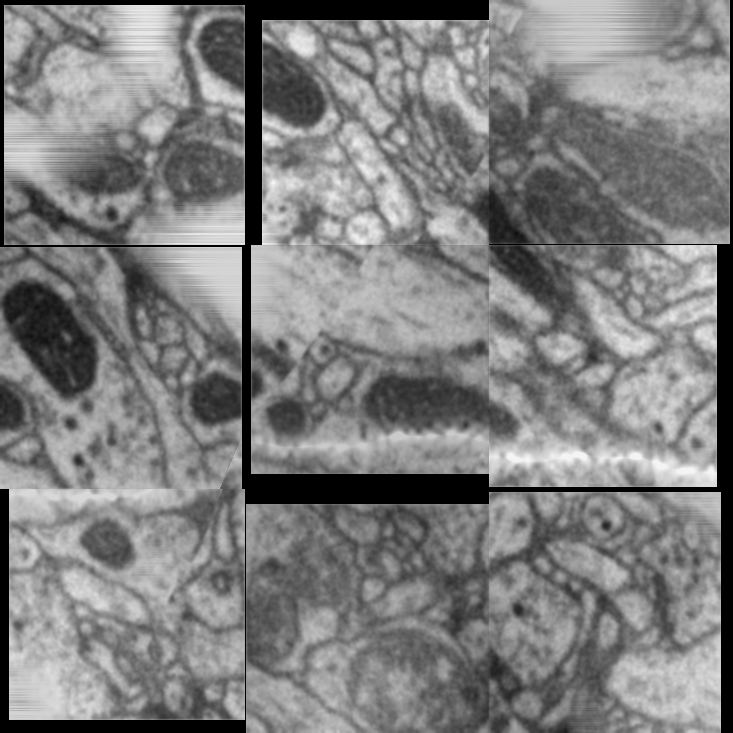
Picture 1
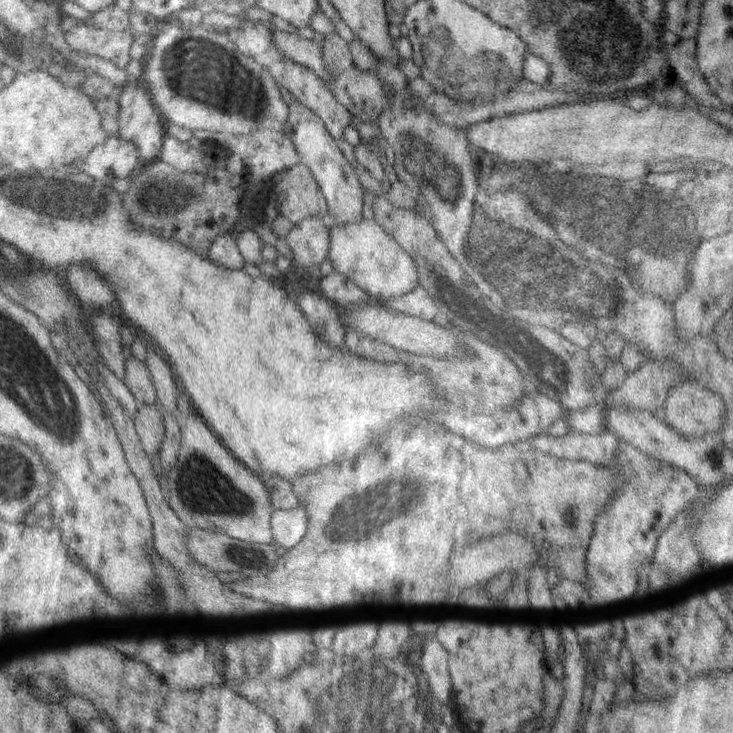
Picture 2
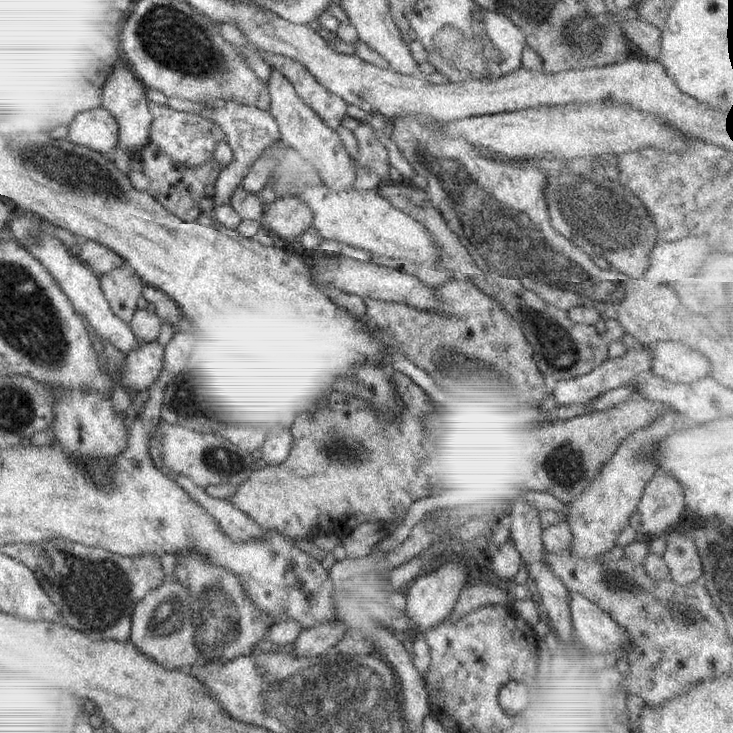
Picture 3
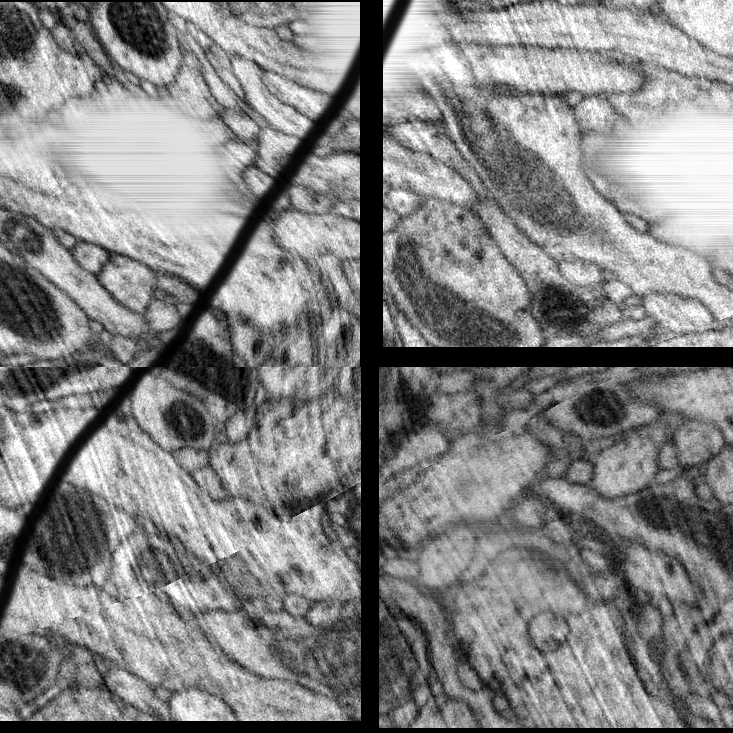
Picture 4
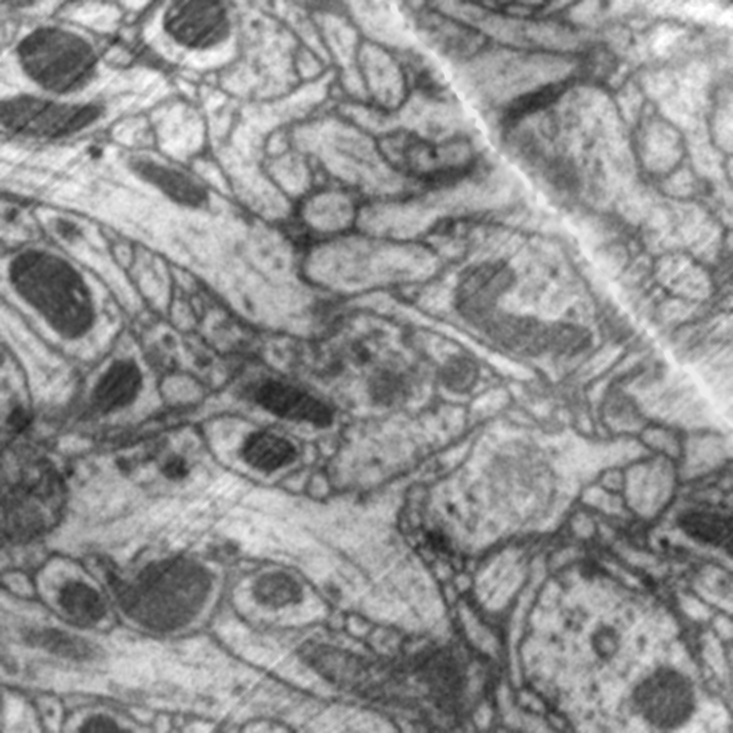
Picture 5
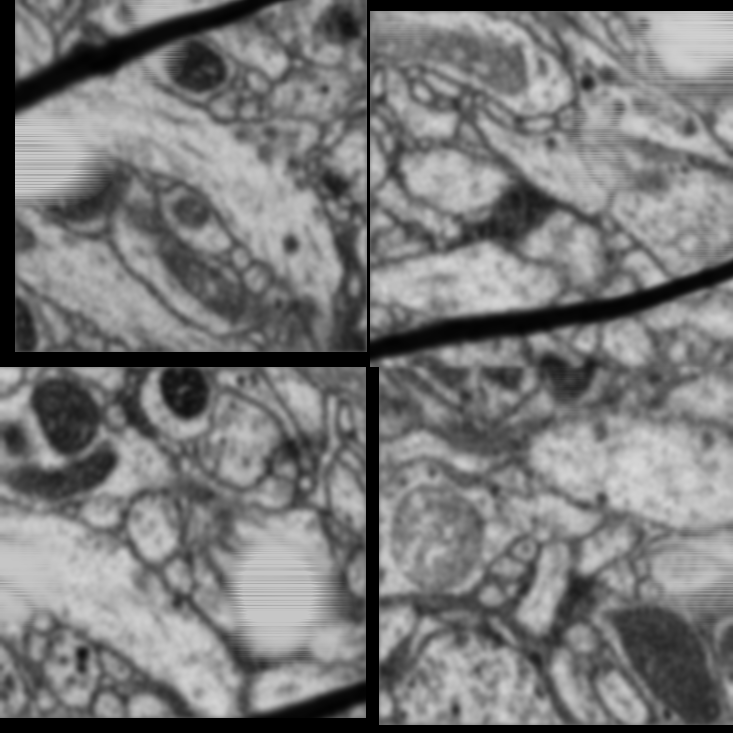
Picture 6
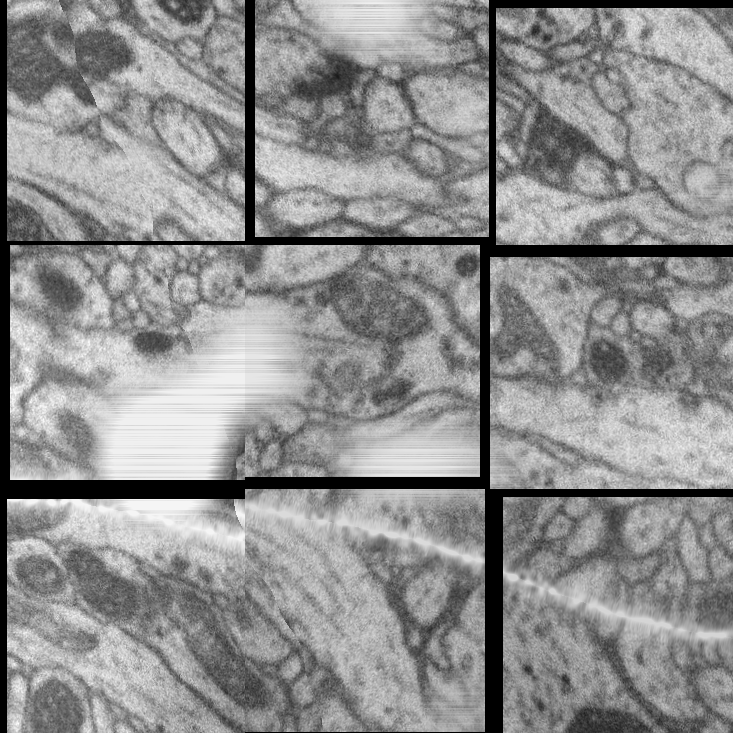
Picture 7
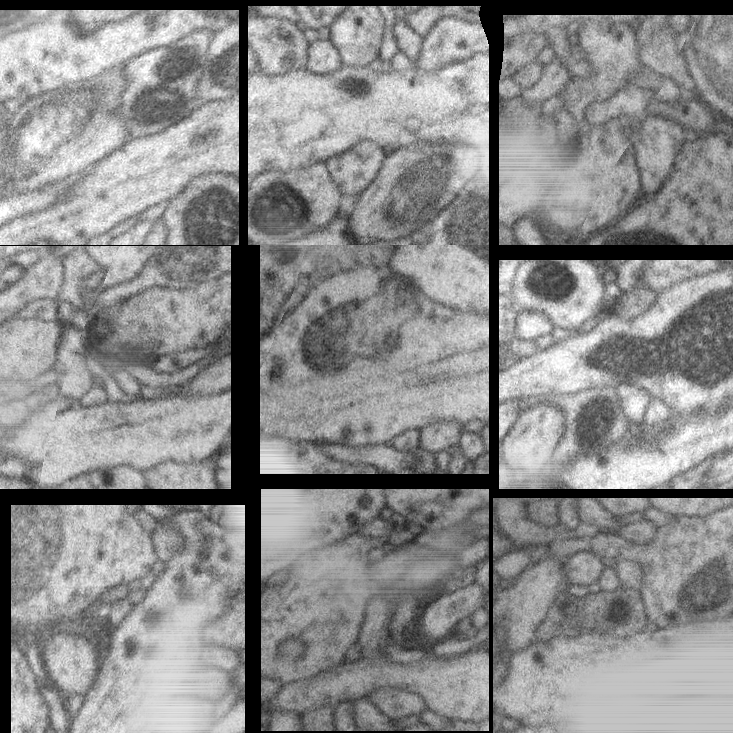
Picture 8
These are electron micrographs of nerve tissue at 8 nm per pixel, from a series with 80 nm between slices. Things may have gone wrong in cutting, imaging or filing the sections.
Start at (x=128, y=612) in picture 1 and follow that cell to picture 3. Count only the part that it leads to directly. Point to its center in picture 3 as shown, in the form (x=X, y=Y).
(x=5, y=583)

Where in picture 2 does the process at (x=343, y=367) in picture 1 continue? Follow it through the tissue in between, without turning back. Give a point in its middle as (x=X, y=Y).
(x=289, y=526)

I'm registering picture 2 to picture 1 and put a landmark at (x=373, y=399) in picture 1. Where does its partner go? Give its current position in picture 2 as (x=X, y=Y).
(x=340, y=523)

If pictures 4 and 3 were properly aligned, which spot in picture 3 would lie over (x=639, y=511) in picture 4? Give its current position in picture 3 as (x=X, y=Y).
(x=600, y=582)

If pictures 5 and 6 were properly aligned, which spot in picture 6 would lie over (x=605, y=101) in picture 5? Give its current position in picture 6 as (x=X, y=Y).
(x=587, y=223)

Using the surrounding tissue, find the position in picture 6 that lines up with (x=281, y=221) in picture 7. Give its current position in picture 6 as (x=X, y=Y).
(x=230, y=651)

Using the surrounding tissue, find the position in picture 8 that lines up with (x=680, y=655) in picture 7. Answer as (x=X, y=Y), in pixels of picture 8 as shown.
(x=577, y=149)

